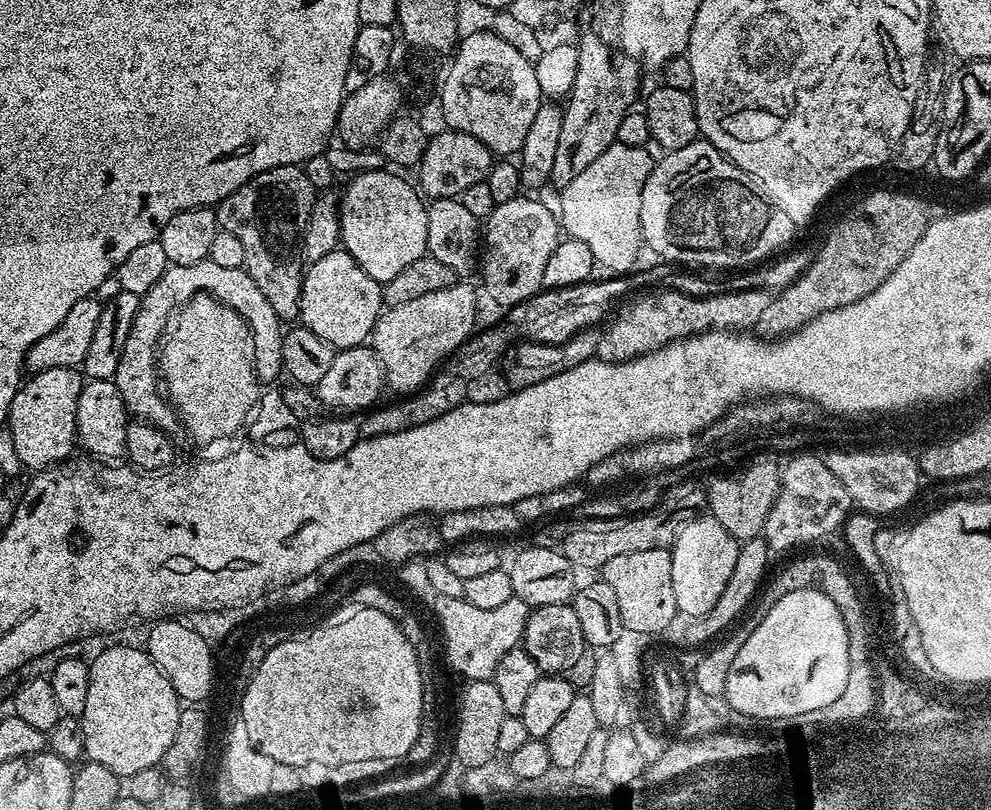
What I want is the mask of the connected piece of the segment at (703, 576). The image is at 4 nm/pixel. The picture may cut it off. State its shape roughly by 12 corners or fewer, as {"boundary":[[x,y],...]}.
{"boundary":[[692,518],[670,547],[677,606],[705,616],[740,549],[715,518]]}

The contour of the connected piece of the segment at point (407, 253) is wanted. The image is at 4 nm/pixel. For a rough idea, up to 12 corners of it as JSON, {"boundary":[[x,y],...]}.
{"boundary":[[392,172],[338,204],[343,251],[381,286],[428,252],[429,205]]}

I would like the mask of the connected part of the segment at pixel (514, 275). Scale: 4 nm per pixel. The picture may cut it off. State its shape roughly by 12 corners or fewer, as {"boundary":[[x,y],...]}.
{"boundary":[[497,204],[478,273],[508,310],[544,288],[560,244],[553,209]]}

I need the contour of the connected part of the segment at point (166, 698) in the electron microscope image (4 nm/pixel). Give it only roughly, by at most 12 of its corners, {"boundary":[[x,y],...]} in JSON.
{"boundary":[[106,648],[83,755],[123,778],[163,761],[182,701],[144,648]]}

